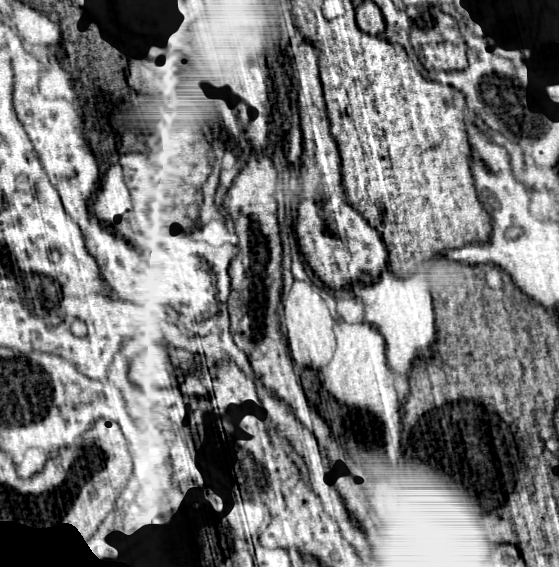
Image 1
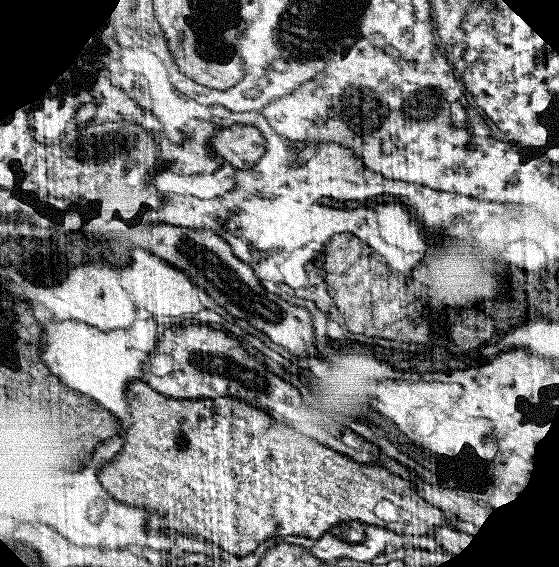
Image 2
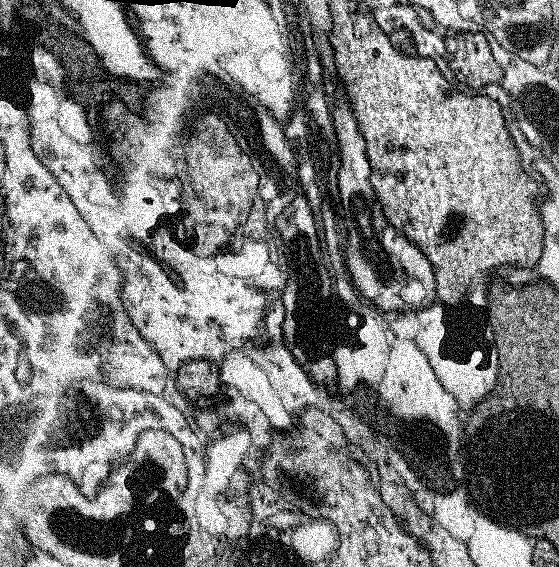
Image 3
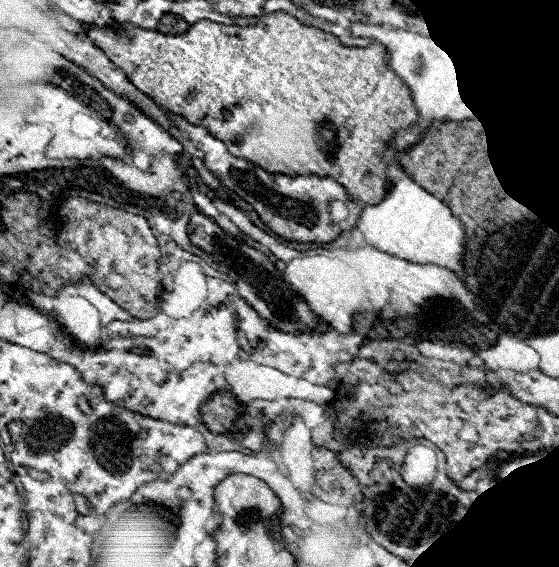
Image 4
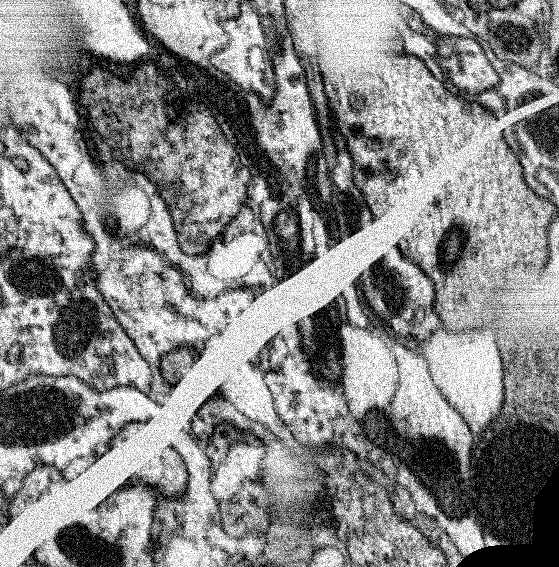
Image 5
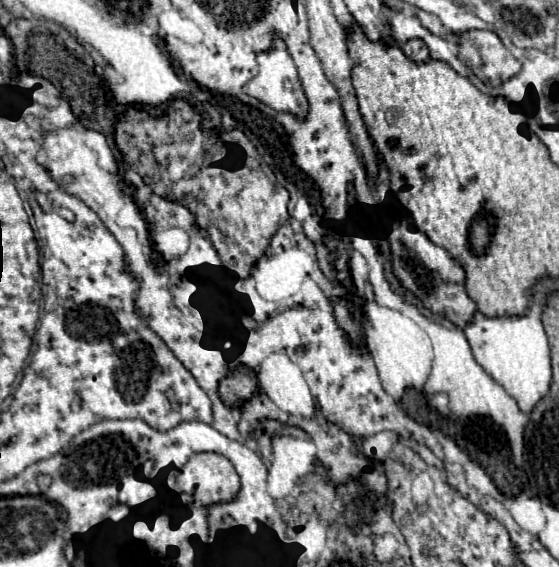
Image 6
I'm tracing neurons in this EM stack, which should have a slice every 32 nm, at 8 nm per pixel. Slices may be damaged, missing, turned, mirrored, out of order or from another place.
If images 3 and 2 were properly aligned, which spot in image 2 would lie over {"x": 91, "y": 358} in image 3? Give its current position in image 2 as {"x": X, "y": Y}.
{"x": 335, "y": 87}

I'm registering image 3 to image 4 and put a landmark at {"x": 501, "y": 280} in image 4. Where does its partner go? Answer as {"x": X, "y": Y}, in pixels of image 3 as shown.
{"x": 495, "y": 451}

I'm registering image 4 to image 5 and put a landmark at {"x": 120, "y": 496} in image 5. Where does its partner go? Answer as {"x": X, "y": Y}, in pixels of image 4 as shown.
{"x": 225, "y": 544}

